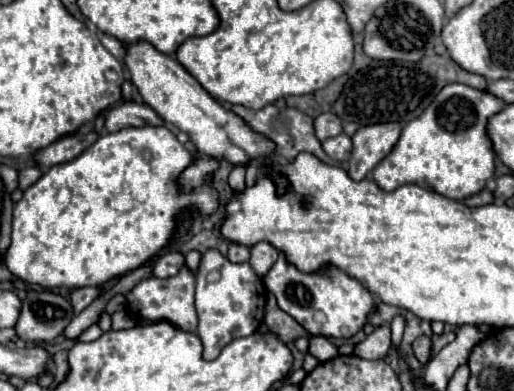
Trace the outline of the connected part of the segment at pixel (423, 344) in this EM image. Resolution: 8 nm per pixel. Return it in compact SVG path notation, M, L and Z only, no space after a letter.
M420 336L420 338L416 338L416 340L414 340L414 344L412 344L412 348L414 348L416 358L418 358L422 364L426 364L426 362L430 360L430 352L432 352L432 340L430 340L428 336Z

